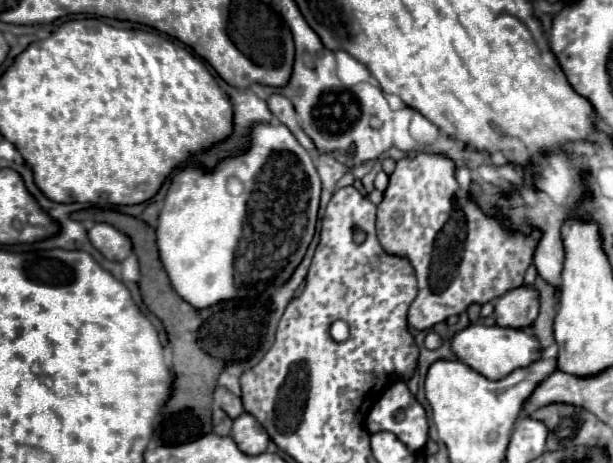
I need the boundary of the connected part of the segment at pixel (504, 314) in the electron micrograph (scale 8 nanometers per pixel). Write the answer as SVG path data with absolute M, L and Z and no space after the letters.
M533 286L509 290L495 302L495 320L499 326L529 328L539 314L539 292Z

